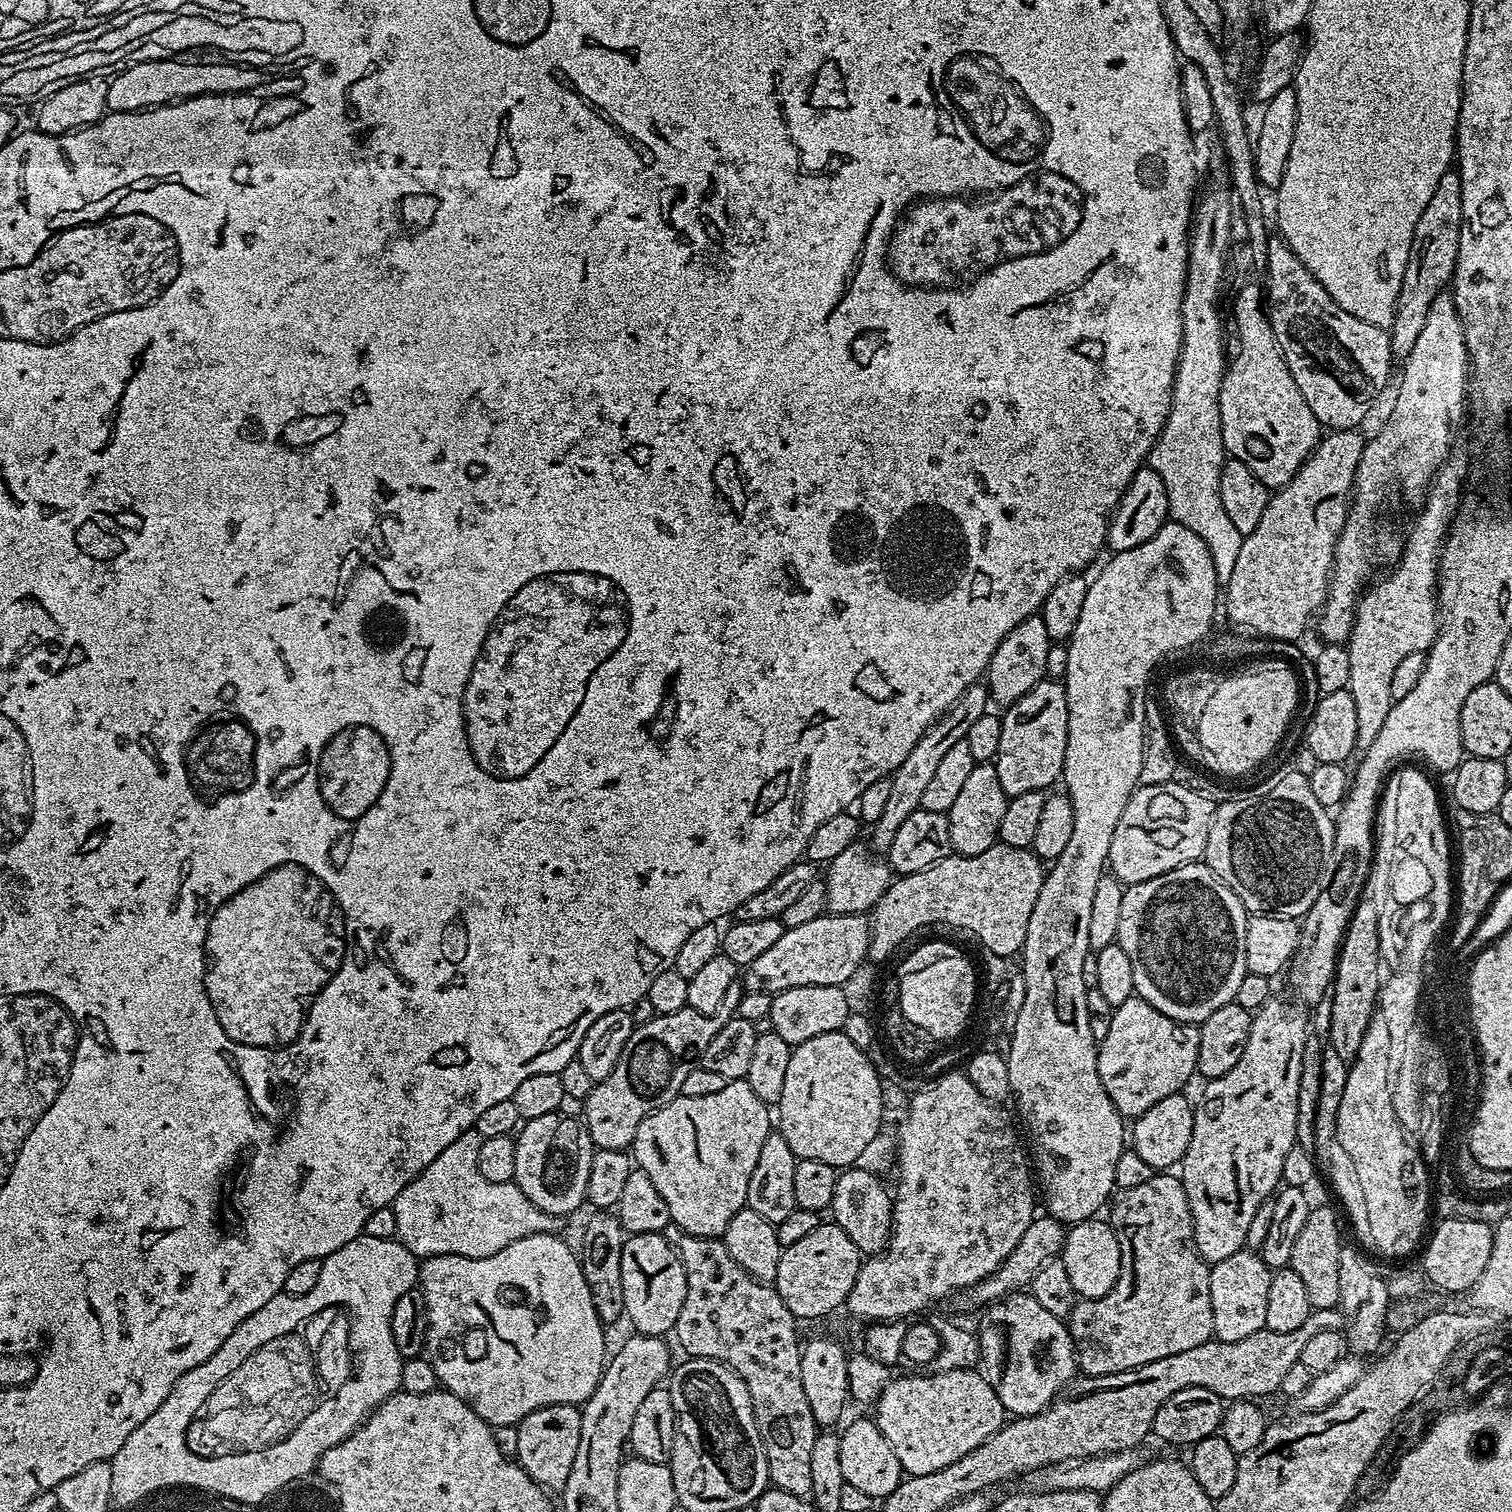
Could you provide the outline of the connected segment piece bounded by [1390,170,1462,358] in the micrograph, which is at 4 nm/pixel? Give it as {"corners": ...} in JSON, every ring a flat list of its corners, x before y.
{"corners":[[1449,170,1442,174,1434,195,1430,197,1430,202,1426,202,1426,210,1422,210,1422,218,1418,218,1418,226,1414,226,1414,242,1410,242,1410,258,1406,262,1406,274,1402,274,1402,290,1398,294,1390,329,1392,351,1397,357,1403,358,1410,354,1418,333,1422,326,1426,326,1430,302,1434,302,1436,295,1449,287,1456,269,1461,230,1462,182,1456,171]]}

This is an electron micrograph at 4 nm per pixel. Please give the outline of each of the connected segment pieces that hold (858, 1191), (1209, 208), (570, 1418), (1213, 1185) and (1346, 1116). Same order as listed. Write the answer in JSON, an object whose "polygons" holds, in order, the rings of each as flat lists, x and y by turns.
{"polygons":[[[853,1166,843,1169,837,1175,830,1215,839,1228,846,1230,850,1242,854,1242,854,1246,858,1246,860,1253,865,1257,870,1257,876,1255,877,1252,883,1252,888,1244,888,1235,892,1232,892,1198,889,1189,884,1189,883,1182,870,1169,860,1167]],[[1217,154,1208,176,1208,190,1203,191,1194,212,1188,245,1188,277,1182,298,1182,343,1172,383,1172,405,1152,451,1147,467,1162,478,1168,495,1168,510,1175,523,1194,530,1206,544,1214,562,1217,581,1226,582,1234,574,1244,536,1238,534,1225,508,1218,482,1226,459,1222,442,1220,390,1226,367,1224,338,1220,326,1220,287,1224,284,1224,267,1228,264,1228,247,1232,244,1232,206,1234,193,1228,161]],[[575,1404,546,1406,520,1421,515,1459,545,1490,563,1490,566,1478,570,1478,570,1466,574,1466,574,1454,578,1454,578,1438,582,1438,580,1408]],[[1268,999,1253,1015,1246,1050,1242,1050,1242,1058,1238,1058,1234,1070,1203,1085,1204,1093,1200,1101,1197,1099,1194,1104,1194,1134,1178,1165,1178,1175,1190,1202,1196,1252,1209,1265,1222,1262,1222,1258,1230,1258,1230,1254,1245,1247,1246,1230,1250,1230,1254,1213,1264,1200,1277,1191,1276,1184,1281,1183,1282,1161,1290,1151,1290,1146,1297,1143,1298,1080,1309,1017,1299,1003,1287,1004,1284,1000,1276,999]],[[1372,1020,1366,1026,1358,1054,1351,1057,1352,1065,1336,1104,1336,1144,1344,1160,1338,1161,1332,1172,1332,1188,1340,1199,1342,1212,1344,1207,1343,1215,1346,1220,1348,1215,1359,1243,1377,1257,1408,1256,1416,1247,1417,1251,1429,1227,1428,1212,1430,1216,1430,1168,1421,1152,1412,1152,1404,1144,1388,1105,1388,1084,1384,1080,1387,1052,1388,1028]]]}

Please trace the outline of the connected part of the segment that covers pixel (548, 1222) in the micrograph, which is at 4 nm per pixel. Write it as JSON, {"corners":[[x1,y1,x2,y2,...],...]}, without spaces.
{"corners":[[475,1128,458,1134,390,1205,392,1220,396,1223,395,1239,417,1258,442,1254,490,1258,490,1254,498,1254,502,1246,518,1242,518,1238,557,1231,557,1217,538,1210,514,1182,486,1182,486,1178,482,1178,482,1170,478,1170,478,1150,482,1150,483,1141,484,1137,478,1135]]}

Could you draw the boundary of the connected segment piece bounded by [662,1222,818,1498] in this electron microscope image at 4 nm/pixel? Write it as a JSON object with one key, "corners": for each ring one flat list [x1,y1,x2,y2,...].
{"corners":[[669,1222,663,1236,672,1243,672,1249,680,1253,680,1261,686,1274,686,1302,682,1302,682,1314,674,1329,674,1337,680,1348,692,1358,717,1360,729,1370,736,1372,748,1387,752,1396,752,1413,762,1438,762,1446,768,1455,768,1478,775,1487,795,1496,811,1497,810,1453,818,1425,814,1414,810,1414,810,1402,806,1402,806,1390,802,1390,802,1366,800,1349,802,1339,796,1333,798,1321,792,1311,782,1302,771,1283,755,1280,750,1273,742,1270,726,1250,723,1239,702,1238,686,1234,678,1225]]}

